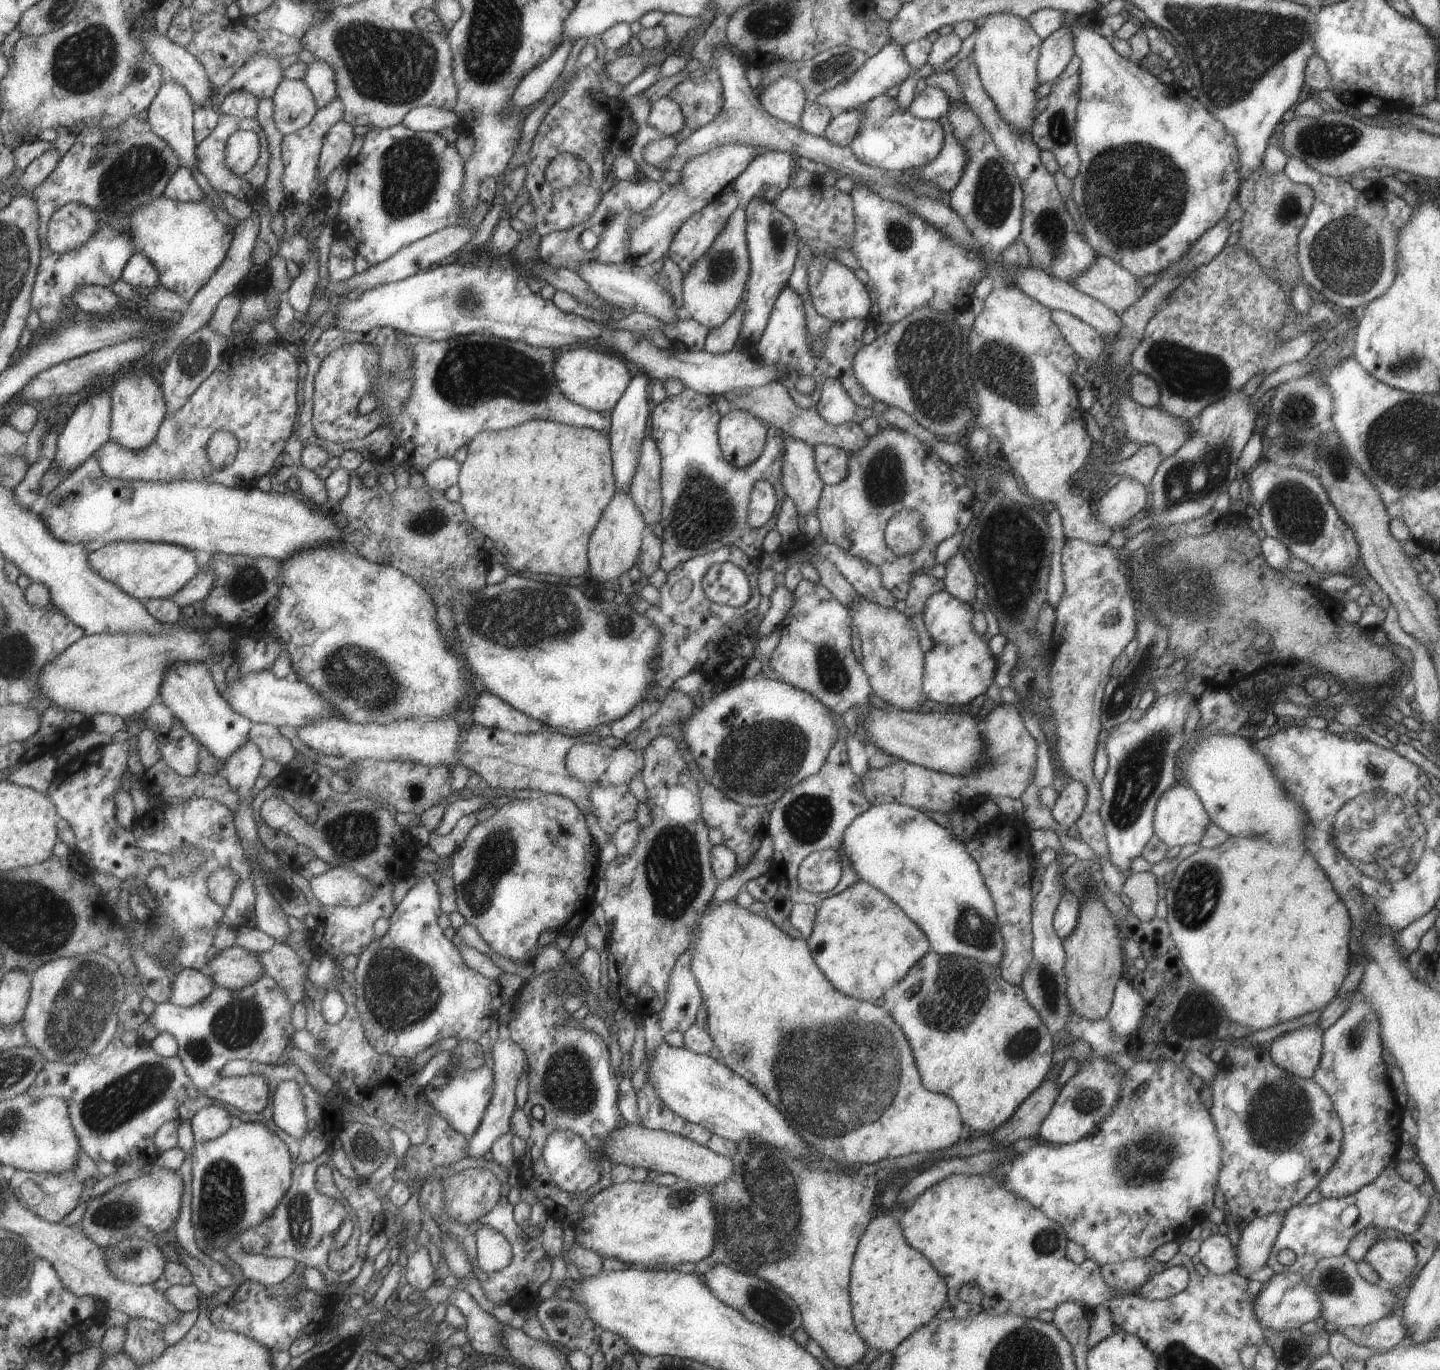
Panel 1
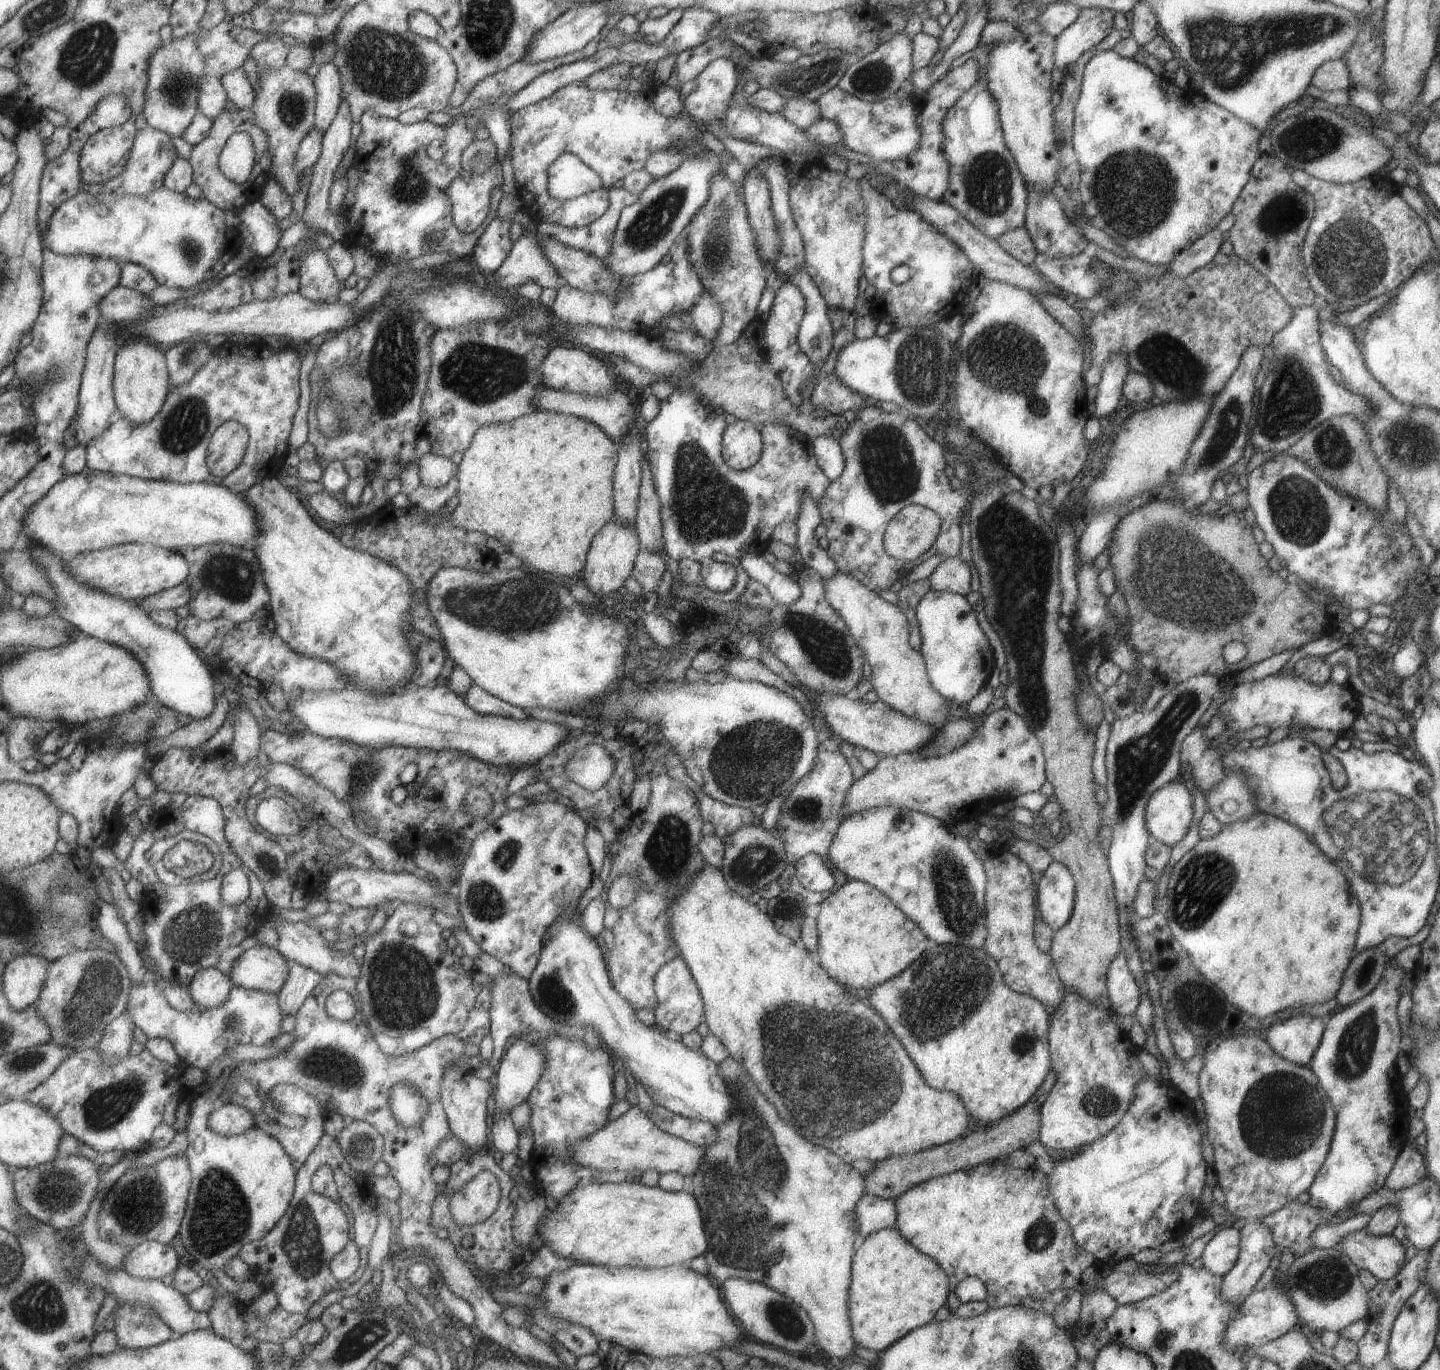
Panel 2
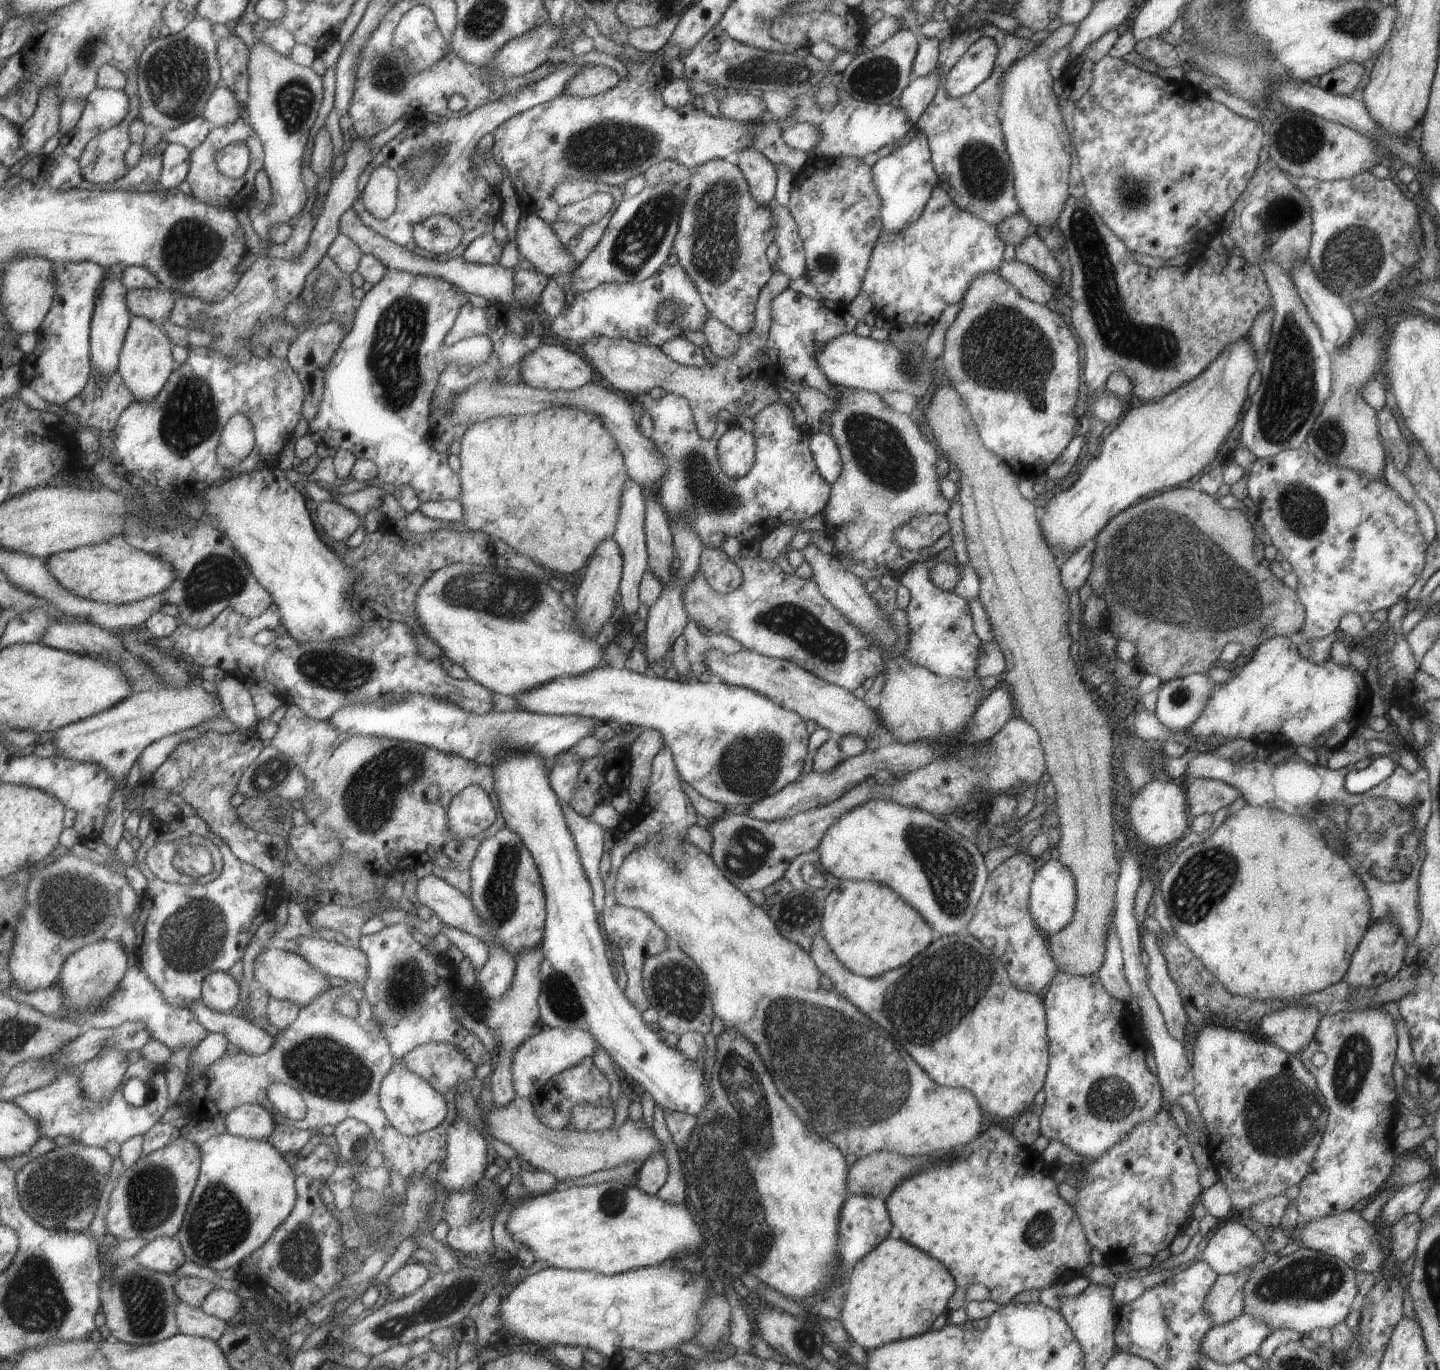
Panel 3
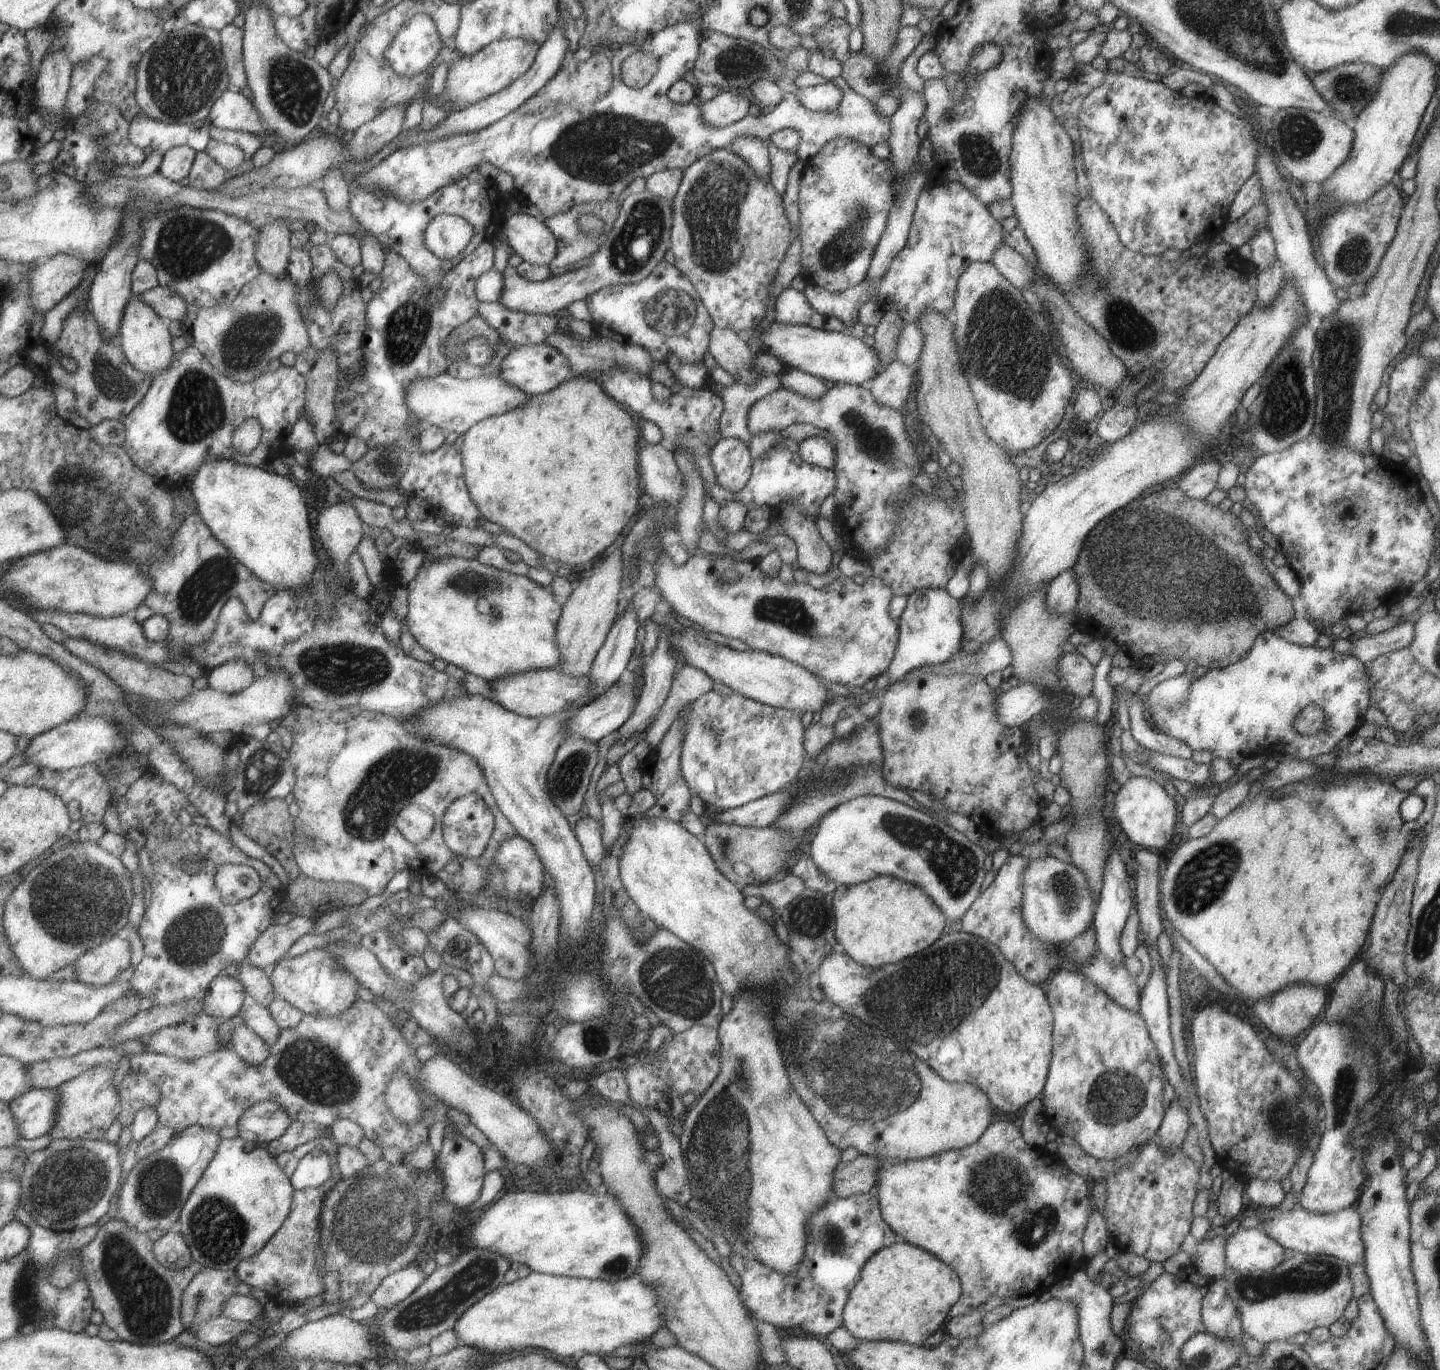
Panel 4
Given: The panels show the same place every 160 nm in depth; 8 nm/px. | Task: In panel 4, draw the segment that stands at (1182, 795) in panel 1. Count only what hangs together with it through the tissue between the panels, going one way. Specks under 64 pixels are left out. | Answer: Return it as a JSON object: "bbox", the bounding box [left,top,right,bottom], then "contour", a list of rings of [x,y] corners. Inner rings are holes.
{"bbox":[1112,776,1177,850],"contour":[[[1125,776],[1115,793],[1112,813],[1127,838],[1138,848],[1149,850],[1163,848],[1169,842],[1177,822],[1173,798],[1169,798],[1163,787],[1149,777]]]}

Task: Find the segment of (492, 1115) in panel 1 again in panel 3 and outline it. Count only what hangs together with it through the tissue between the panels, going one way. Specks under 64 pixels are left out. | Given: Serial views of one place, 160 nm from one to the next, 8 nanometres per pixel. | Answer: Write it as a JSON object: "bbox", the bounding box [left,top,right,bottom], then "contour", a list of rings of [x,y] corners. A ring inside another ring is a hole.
{"bbox":[512,1028,599,1097],"contour":[[[555,1028],[550,1030],[537,1030],[533,1036],[525,1039],[513,1053],[512,1058],[512,1085],[517,1097],[536,1096],[547,1079],[560,1073],[567,1067],[579,1064],[584,1058],[595,1054],[599,1048],[595,1037],[587,1030],[574,1028]]]}

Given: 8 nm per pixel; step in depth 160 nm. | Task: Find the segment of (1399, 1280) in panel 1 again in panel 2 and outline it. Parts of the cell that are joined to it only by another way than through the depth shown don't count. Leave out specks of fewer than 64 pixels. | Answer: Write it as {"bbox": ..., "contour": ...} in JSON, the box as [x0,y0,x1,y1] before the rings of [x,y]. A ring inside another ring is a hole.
{"bbox":[1334,1227,1403,1280],"contour":[[[1365,1227],[1343,1236],[1334,1246],[1357,1268],[1387,1280],[1403,1266],[1403,1249],[1393,1235],[1375,1236]]]}

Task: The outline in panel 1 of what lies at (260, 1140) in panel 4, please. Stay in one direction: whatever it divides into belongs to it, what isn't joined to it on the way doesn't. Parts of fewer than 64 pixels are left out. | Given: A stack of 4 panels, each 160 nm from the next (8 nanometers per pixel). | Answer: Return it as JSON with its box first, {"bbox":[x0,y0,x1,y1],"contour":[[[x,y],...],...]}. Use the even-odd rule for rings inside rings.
{"bbox":[190,1105,236,1141],"contour":[[[222,1105],[201,1107],[190,1118],[190,1128],[195,1141],[208,1141],[221,1136],[236,1121]]]}

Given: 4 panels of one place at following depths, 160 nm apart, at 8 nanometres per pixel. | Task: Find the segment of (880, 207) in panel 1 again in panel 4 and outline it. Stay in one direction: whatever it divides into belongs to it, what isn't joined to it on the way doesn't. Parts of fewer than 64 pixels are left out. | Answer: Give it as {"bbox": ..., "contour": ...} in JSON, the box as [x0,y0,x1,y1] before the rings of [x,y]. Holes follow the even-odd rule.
{"bbox":[802,176,1003,331],"contour":[[[930,176],[917,195],[907,242],[875,287],[859,283],[839,292],[829,292],[807,283],[802,291],[819,314],[840,320],[847,331],[858,322],[858,308],[866,300],[877,301],[883,312],[896,310],[907,323],[915,323],[927,310],[951,317],[957,277],[968,264],[989,261],[994,250],[1003,243],[1002,234],[1001,223],[959,181]]]}

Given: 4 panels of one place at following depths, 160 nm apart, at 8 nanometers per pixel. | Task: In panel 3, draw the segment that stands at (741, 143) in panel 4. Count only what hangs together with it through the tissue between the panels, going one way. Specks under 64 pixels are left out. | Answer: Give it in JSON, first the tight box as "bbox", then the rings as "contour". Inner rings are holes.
{"bbox":[736,147,775,206],"contour":[[[755,147],[736,152],[737,166],[747,181],[750,195],[761,206],[770,206],[775,190],[773,163]]]}

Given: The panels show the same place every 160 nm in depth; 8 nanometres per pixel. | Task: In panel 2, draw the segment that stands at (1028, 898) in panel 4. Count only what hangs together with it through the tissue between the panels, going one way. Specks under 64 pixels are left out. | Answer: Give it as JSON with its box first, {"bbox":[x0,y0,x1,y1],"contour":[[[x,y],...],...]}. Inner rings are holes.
{"bbox":[1036,861,1074,931],"contour":[[[1053,861],[1037,880],[1036,910],[1044,923],[1056,931],[1069,920],[1074,905],[1074,880],[1067,867]]]}

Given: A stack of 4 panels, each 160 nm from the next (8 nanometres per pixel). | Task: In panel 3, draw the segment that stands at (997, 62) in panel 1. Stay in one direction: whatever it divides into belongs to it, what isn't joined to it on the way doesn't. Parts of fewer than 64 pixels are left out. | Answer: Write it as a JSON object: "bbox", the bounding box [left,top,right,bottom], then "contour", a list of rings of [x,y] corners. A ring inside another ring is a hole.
{"bbox":[998,24,1078,227],"contour":[[[1078,24],[1061,25],[1033,52],[1012,63],[1003,74],[1002,91],[998,108],[1006,151],[1012,164],[1014,197],[1019,211],[1030,222],[1049,227],[1059,219],[1066,200],[1069,178],[1069,142],[1056,97],[1051,91],[1053,79],[1047,71],[1047,59],[1069,43]]]}

